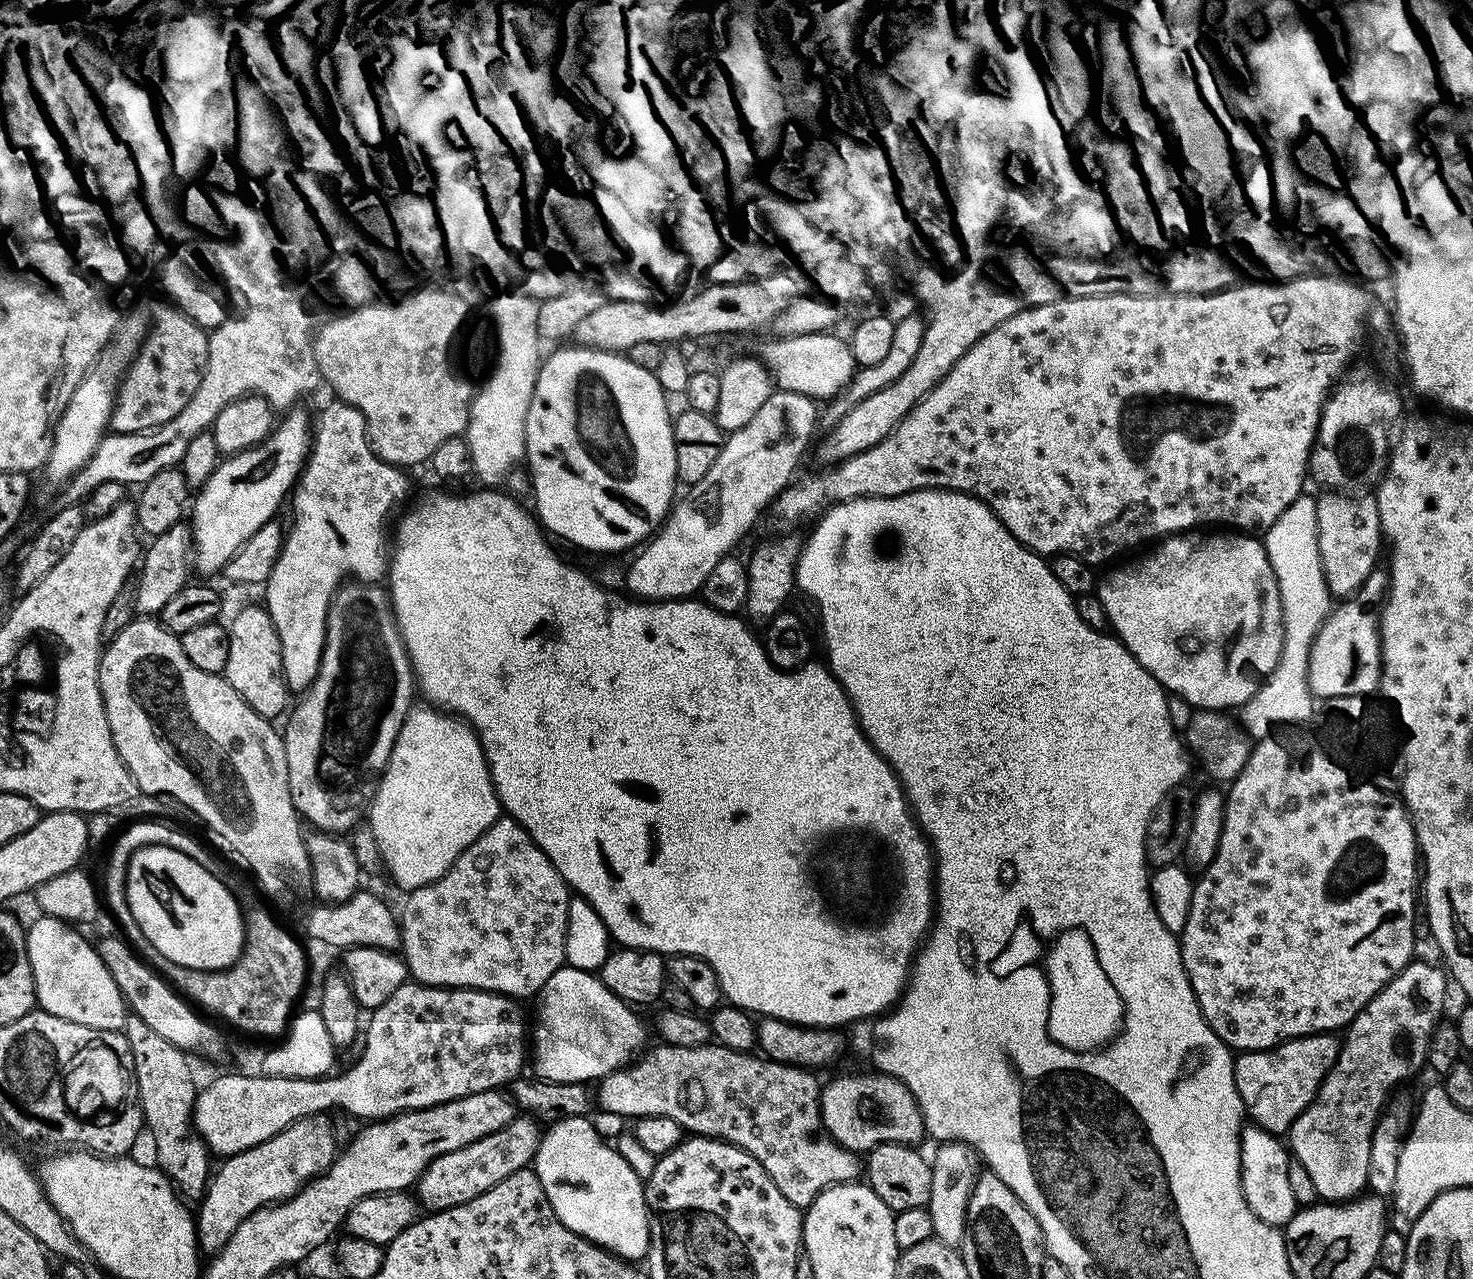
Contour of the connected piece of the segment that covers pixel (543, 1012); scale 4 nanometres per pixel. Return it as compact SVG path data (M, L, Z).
M566 964L563 966L563 968L560 968L557 971L555 971L554 974L552 974L550 976L550 978L548 978L546 980L546 982L540 988L540 991L539 991L537 998L536 998L536 1002L538 1002L538 1012L536 1014L536 1026L534 1028L534 1062L532 1064L532 1061L531 1061L530 1066L531 1066L531 1068L533 1066L533 1068L534 1068L533 1075L539 1080L552 1081L552 1082L589 1083L589 1082L594 1082L597 1080L604 1079L605 1076L608 1076L610 1073L612 1073L614 1069L622 1068L625 1065L631 1063L632 1060L634 1060L647 1047L647 1044L649 1043L649 1041L647 1042L648 1032L649 1032L649 1036L650 1036L649 1027L647 1030L643 1020L635 1013L637 1011L631 1005L625 1003L624 1000L617 998L617 996L614 995L613 992L610 991L609 988L603 982L601 982L600 978L595 973L578 970L577 968L570 967Z

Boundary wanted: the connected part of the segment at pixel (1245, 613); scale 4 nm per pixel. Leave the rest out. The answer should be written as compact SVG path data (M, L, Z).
M1173 534L1170 536L1165 536L1163 539L1159 541L1155 545L1156 548L1153 550L1149 556L1144 556L1141 560L1136 560L1133 564L1128 564L1125 568L1116 568L1112 573L1109 574L1108 577L1105 578L1104 581L1102 579L1098 584L1098 597L1101 602L1101 606L1104 608L1105 614L1108 616L1108 623L1110 625L1111 631L1115 633L1118 637L1121 644L1127 648L1129 654L1135 658L1136 661L1142 665L1148 673L1153 676L1161 686L1166 689L1173 697L1181 696L1182 699L1185 700L1188 704L1193 704L1192 708L1196 710L1230 710L1228 708L1232 708L1232 710L1239 709L1241 704L1247 702L1248 699L1252 697L1252 695L1260 689L1261 684L1265 683L1268 679L1268 675L1274 670L1274 666L1278 662L1278 658L1280 657L1280 651L1282 650L1282 646L1284 645L1284 621L1280 618L1280 591L1278 590L1278 582L1274 578L1274 570L1270 566L1270 558L1268 557L1268 552L1263 546L1263 543L1259 539L1256 540L1255 535L1252 534L1228 534L1232 536L1196 536L1200 534Z

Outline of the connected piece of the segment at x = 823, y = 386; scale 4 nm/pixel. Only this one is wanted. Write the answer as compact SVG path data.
M825 332L780 336L764 343L758 356L781 391L801 393L818 402L826 402L838 396L858 370L851 345L834 335Z

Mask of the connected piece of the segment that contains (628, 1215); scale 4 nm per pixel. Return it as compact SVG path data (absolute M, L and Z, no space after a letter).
M579 1116L549 1123L540 1137L534 1170L542 1182L542 1190L546 1190L546 1198L554 1214L570 1231L607 1248L622 1260L643 1261L647 1257L650 1242L650 1209L644 1201L645 1181L634 1174L634 1170L630 1170L626 1158L622 1158L622 1154L618 1154L611 1143L603 1144L600 1141L600 1136L590 1121L591 1119Z

